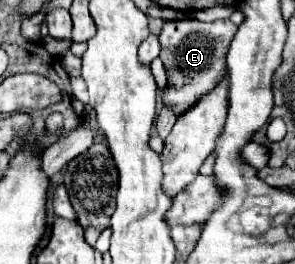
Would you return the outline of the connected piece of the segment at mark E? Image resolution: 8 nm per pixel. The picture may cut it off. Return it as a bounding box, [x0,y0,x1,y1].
[160,20,236,114]

